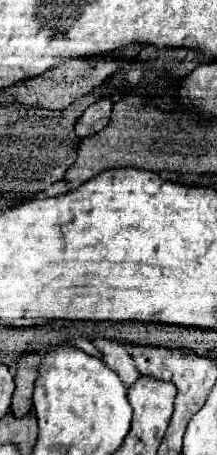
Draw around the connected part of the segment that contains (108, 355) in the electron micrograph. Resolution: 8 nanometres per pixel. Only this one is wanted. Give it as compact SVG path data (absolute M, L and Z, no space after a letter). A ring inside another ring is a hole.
M102 337L92 339L92 343L102 353L104 363L118 373L118 377L122 379L122 383L126 387L132 385L140 377L138 369L132 363L132 357L124 351L122 345L116 345L116 341L108 341L108 339L102 339Z

